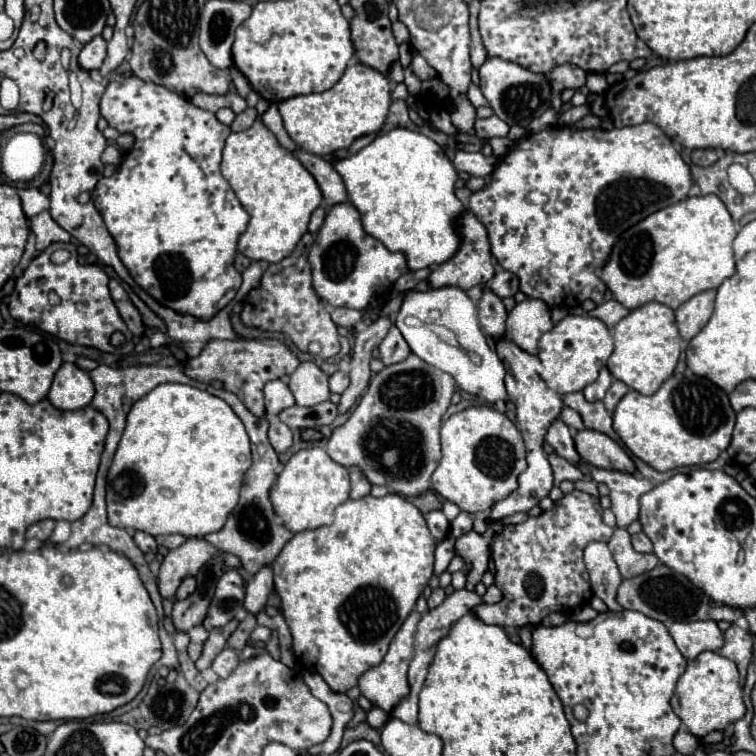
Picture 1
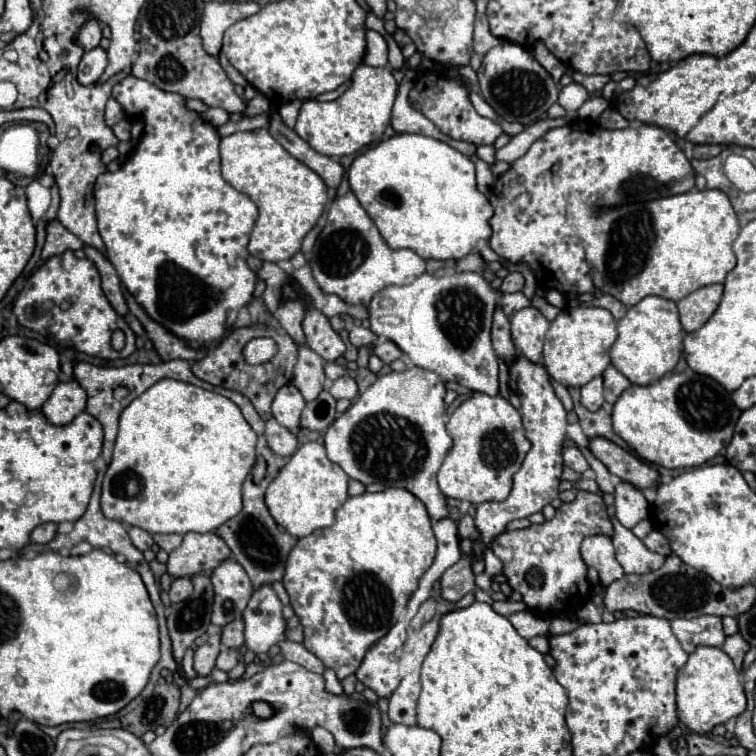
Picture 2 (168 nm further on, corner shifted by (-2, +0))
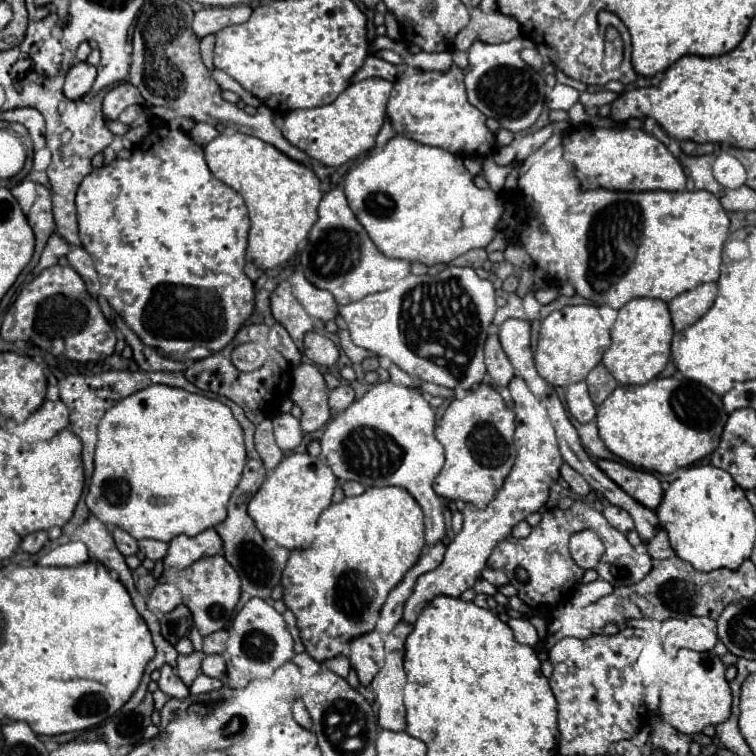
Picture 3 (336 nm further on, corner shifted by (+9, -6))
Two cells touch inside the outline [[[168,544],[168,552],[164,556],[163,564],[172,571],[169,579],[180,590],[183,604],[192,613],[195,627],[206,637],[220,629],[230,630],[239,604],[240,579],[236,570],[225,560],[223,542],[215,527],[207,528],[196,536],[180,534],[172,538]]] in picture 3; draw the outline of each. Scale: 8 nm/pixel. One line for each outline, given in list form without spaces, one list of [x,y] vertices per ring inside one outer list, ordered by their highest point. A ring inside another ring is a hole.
[[[215,527],[207,528],[196,536],[180,534],[172,538],[163,564],[170,571],[185,570],[200,558],[223,554],[223,542]]]
[[[223,554],[200,558],[185,570],[172,571],[171,575],[174,576],[169,576],[169,579],[180,590],[183,604],[192,613],[193,622],[201,636],[206,637],[220,629],[230,630],[241,598],[241,578],[236,574],[234,567],[225,560]]]

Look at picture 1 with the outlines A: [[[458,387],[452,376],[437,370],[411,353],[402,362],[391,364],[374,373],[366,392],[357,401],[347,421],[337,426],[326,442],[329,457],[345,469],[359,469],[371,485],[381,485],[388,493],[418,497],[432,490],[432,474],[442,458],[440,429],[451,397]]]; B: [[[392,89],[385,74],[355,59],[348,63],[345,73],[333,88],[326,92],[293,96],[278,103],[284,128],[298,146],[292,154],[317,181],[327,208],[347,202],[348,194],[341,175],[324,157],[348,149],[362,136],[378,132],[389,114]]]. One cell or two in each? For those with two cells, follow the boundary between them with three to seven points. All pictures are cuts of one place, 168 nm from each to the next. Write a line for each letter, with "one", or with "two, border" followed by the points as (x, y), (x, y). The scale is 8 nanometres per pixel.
A: one
B: two, border (298, 147), (311, 153), (323, 157)

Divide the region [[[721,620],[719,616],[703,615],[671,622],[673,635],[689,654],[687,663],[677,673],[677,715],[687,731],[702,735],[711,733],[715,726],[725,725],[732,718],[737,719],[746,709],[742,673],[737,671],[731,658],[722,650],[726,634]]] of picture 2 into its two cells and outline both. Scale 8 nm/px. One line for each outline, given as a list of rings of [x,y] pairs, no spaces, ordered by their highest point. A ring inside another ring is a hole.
[[[703,615],[697,618],[678,618],[671,622],[673,635],[677,637],[683,650],[692,654],[698,646],[722,647],[726,634],[722,618],[714,615]]]
[[[698,646],[677,673],[676,704],[680,722],[689,732],[709,734],[715,726],[743,714],[746,709],[742,673],[735,668],[722,647]]]

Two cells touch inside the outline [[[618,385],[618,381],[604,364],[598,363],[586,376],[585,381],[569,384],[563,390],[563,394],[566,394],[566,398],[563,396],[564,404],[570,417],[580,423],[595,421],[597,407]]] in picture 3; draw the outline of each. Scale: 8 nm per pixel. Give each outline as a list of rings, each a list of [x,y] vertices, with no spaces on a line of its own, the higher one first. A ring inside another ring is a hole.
[[[598,363],[598,365],[589,372],[585,381],[587,382],[590,397],[594,404],[596,404],[596,407],[600,406],[600,404],[608,398],[608,395],[619,385],[618,381],[614,379],[614,376],[610,374],[610,371],[601,363]]]
[[[586,381],[569,384],[563,390],[563,394],[566,394],[563,400],[570,417],[574,417],[580,423],[595,421],[597,407],[590,397]]]

